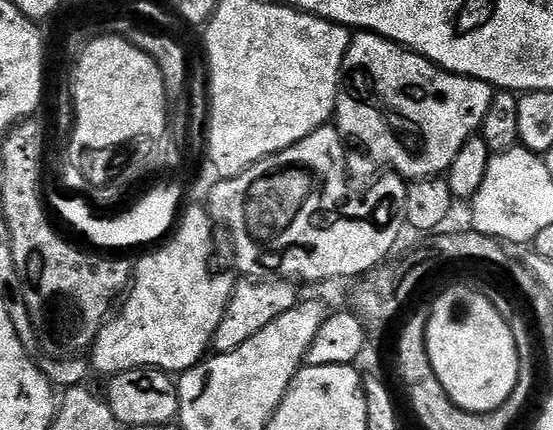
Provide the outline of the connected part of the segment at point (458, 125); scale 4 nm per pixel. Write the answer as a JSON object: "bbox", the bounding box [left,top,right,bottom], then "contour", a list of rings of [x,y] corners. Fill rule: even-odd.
{"bbox":[334,31,494,181],"contour":[[[372,31],[352,35],[352,43],[340,70],[340,88],[344,95],[336,94],[334,116],[336,127],[344,123],[340,134],[352,131],[352,139],[368,143],[376,155],[395,163],[392,171],[408,181],[435,179],[447,172],[454,157],[458,157],[458,149],[479,132],[494,94],[494,88],[486,81],[444,71],[426,57],[409,51],[407,47],[399,47]]]}

